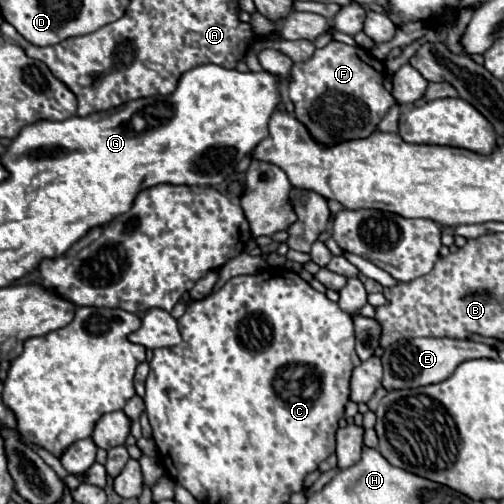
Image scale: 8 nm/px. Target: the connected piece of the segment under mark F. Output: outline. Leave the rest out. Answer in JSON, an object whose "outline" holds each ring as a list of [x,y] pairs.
{"outline":[[[331,40],[325,48],[317,48],[309,60],[293,64],[287,86],[289,98],[295,106],[295,118],[307,128],[311,138],[323,146],[369,138],[377,130],[377,124],[389,112],[389,108],[397,104],[397,100],[383,86],[383,64],[375,60],[369,52],[365,54],[361,48],[347,46],[337,40]]]}

